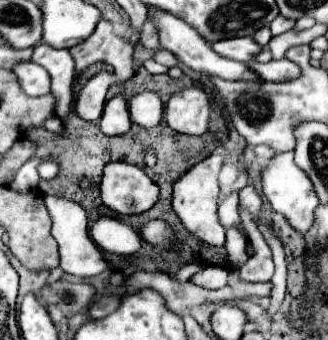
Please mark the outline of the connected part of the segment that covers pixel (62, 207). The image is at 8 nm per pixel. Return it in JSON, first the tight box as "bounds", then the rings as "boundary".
{"bounds":[44,196,110,278],"boundary":[[[46,196],[44,202],[46,202],[46,208],[52,216],[52,236],[56,238],[56,242],[60,246],[60,268],[66,274],[82,276],[82,278],[96,276],[104,270],[110,270],[108,262],[102,258],[100,250],[96,248],[96,244],[92,242],[92,238],[88,234],[88,220],[86,220],[84,208],[72,200],[56,198],[56,196]]]}

